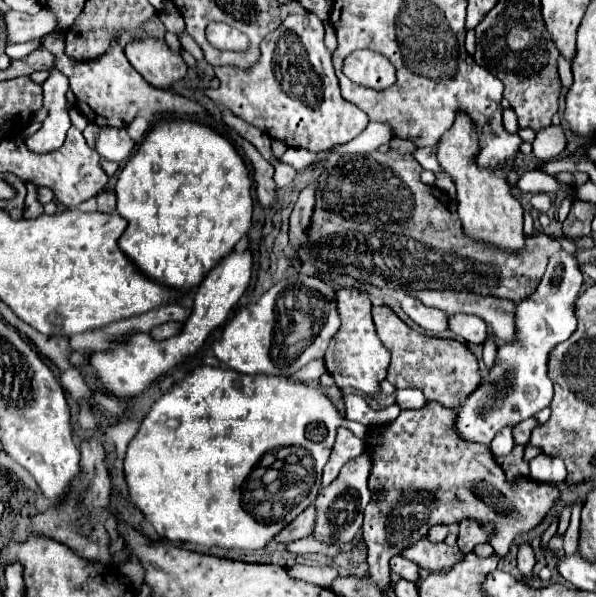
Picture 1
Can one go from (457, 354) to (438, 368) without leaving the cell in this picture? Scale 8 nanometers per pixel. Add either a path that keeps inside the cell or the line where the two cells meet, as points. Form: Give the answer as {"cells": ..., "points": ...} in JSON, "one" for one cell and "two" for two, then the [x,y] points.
{"cells":"one","points":[[446,358]]}

